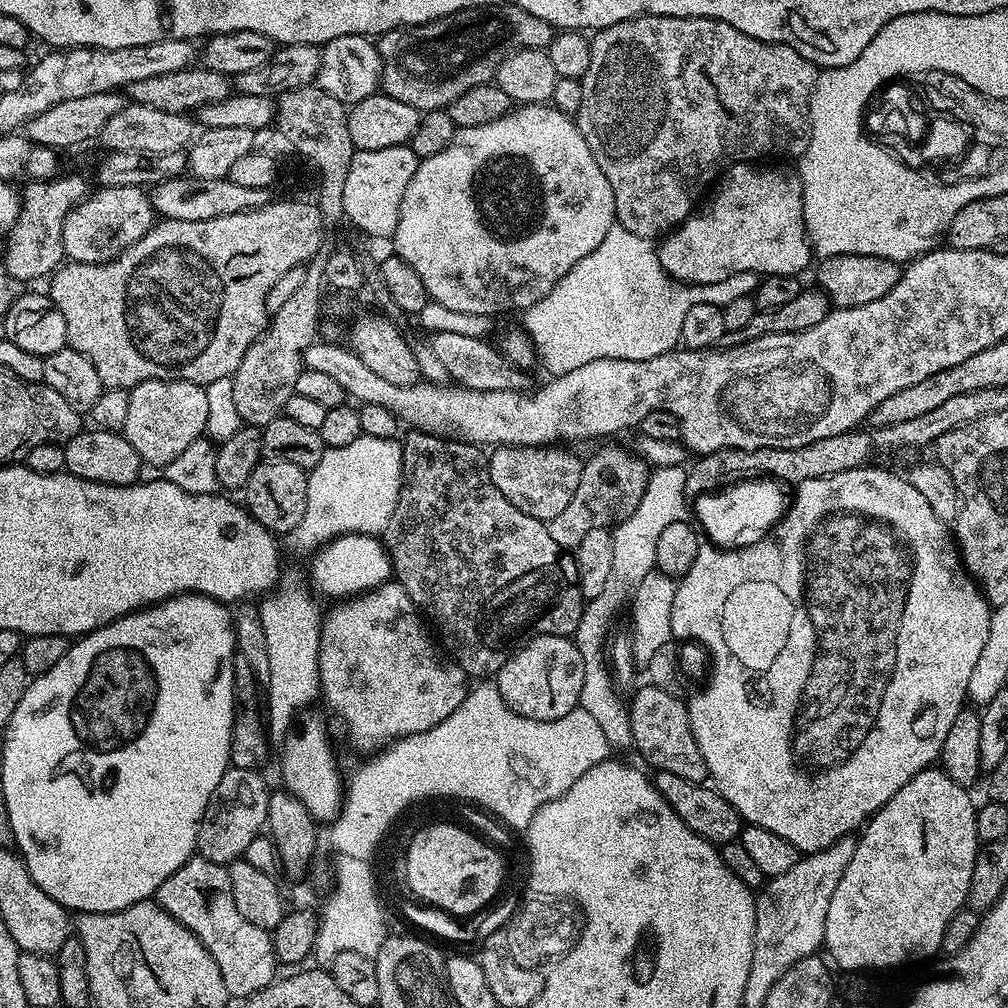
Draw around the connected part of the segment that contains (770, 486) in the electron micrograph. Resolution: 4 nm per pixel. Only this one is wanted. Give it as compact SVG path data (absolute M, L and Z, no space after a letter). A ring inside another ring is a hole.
M767 478L746 480L695 497L692 502L692 512L703 528L701 531L708 534L707 539L711 543L717 547L744 548L760 541L779 523L787 511L788 494L785 492L787 491L779 481Z

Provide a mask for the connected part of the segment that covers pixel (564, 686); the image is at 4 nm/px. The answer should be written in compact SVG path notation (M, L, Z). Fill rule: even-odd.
M539 636L513 652L494 677L502 702L514 714L535 720L557 720L580 703L584 663L575 639L567 636Z

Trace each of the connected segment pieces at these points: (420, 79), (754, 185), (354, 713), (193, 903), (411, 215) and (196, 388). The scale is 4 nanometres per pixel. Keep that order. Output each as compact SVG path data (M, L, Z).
M497 2L489 8L467 8L454 16L443 16L425 24L401 26L383 32L375 41L382 62L380 88L383 95L398 98L398 102L406 102L406 106L414 106L422 114L439 112L447 109L448 104L454 102L454 98L462 98L466 90L493 83L498 66L510 53L521 48L547 49L553 35L551 24L542 22L542 18L534 18L534 14L526 14L526 10L510 6L506 2Z
M752 162L731 165L692 215L659 241L660 264L672 279L685 284L709 284L737 274L800 276L808 263L810 268L814 253L804 229L799 175L760 167L764 166Z
M395 582L381 584L379 588L371 588L369 592L363 592L360 596L345 598L333 603L331 607L332 609L329 612L327 610L323 613L320 626L320 653L318 654L320 696L344 719L344 724L348 727L348 736L352 739L352 744L358 751L364 752L363 754L372 754L391 744L393 740L400 740L403 736L409 736L410 734L418 734L422 730L430 730L434 726L438 726L438 722L450 718L450 714L454 714L454 710L458 710L458 706L462 706L462 702L468 697L470 691L469 677L464 675L464 671L455 660L441 651L435 639L432 641L428 637L428 632L424 629L424 624L426 625L425 617L410 598L410 594L406 594L403 586Z
M193 854L166 878L166 882L162 882L154 899L175 920L182 922L182 926L189 928L206 950L210 950L214 962L218 962L218 970L222 970L222 982L226 982L229 997L247 998L277 979L278 961L269 929L254 926L238 914L225 865Z
M522 104L513 107L494 122L486 122L486 126L457 130L446 150L438 150L438 154L421 160L418 170L414 170L414 178L410 178L410 186L406 186L406 194L402 194L394 252L410 262L410 267L417 272L418 278L422 278L431 303L446 306L446 310L458 310L462 314L497 318L503 312L523 313L525 308L534 306L534 302L542 302L542 298L546 298L546 294L550 294L550 290L554 290L554 286L558 286L558 282L562 282L562 278L566 278L569 270L578 266L578 262L582 262L586 254L598 250L598 242L606 238L615 224L614 190L610 190L606 174L602 174L598 162L594 162L594 154L590 154L590 146L586 146L586 138L582 138L575 119L548 104Z
M151 380L131 388L128 397L130 407L126 409L126 426L122 434L130 446L138 450L145 464L174 462L178 454L205 435L206 414L210 414L210 406L206 403L204 388L199 384L185 380Z

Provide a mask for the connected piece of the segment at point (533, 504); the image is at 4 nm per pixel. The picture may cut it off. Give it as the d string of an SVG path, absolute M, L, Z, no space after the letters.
M560 446L543 448L505 448L495 449L496 453L488 456L488 473L502 490L502 494L522 514L530 514L530 518L538 518L545 522L558 518L570 498L574 498L574 490L578 490L578 478L582 478L584 460L572 452L563 452Z

